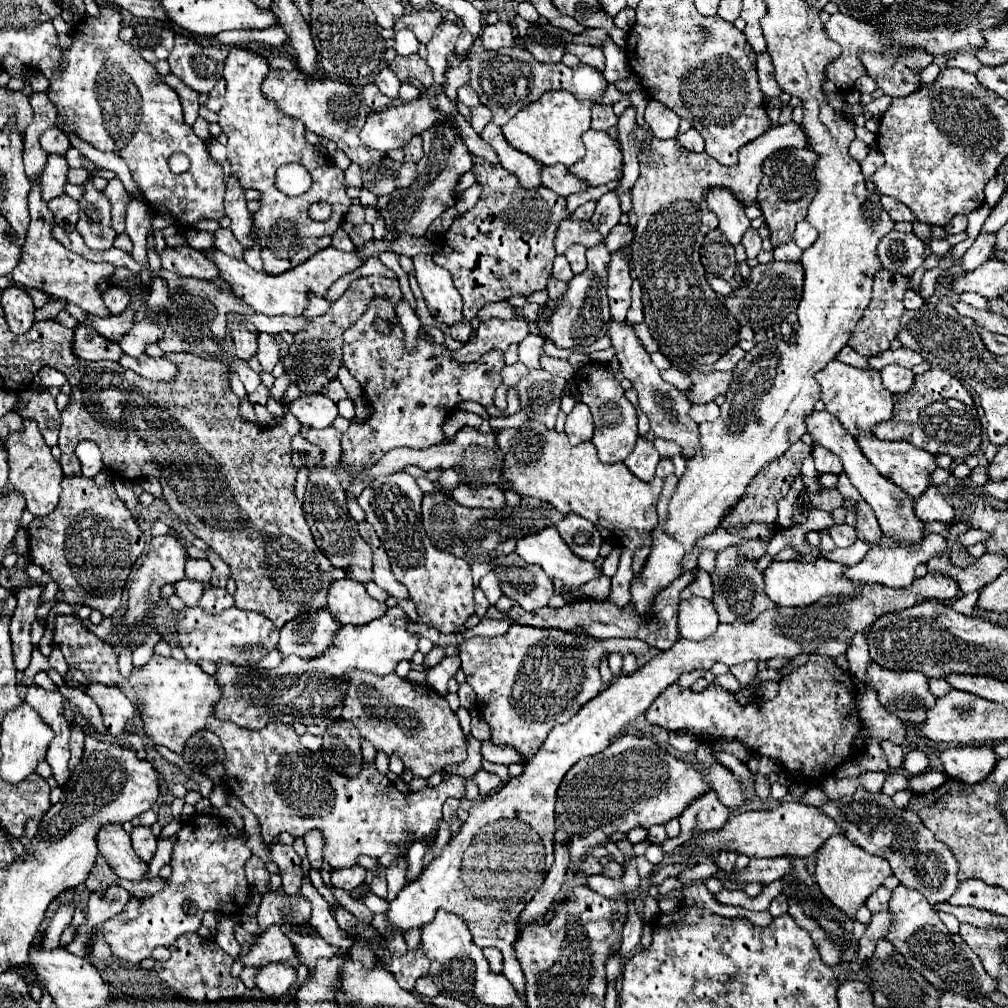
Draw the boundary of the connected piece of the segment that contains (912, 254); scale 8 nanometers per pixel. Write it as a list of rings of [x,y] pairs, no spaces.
[[[892,230],[880,240],[878,256],[884,268],[898,274],[912,274],[926,260],[922,240],[914,234],[902,234],[898,230]]]

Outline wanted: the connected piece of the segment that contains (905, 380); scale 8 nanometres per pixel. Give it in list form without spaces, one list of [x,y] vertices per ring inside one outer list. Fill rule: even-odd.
[[[890,366],[890,368],[884,368],[880,374],[882,374],[882,384],[884,384],[892,394],[908,392],[908,390],[914,386],[914,372],[908,370],[908,368]]]

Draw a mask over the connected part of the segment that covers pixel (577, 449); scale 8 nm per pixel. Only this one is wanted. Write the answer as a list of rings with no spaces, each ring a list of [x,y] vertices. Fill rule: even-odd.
[[[528,420],[520,428],[506,428],[498,432],[498,444],[504,448],[504,480],[510,482],[512,490],[520,496],[532,496],[544,502],[550,502],[558,512],[578,512],[594,522],[602,534],[602,538],[614,546],[636,550],[640,546],[650,546],[650,532],[658,526],[656,502],[662,490],[662,478],[654,476],[650,482],[636,478],[624,464],[604,464],[596,456],[596,448],[592,442],[582,442],[572,446],[564,432],[548,430],[538,420]]]

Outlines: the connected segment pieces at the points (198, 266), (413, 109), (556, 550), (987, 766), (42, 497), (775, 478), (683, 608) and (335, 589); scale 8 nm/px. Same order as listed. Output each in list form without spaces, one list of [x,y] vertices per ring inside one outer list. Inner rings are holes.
[[[190,246],[166,248],[166,252],[162,252],[160,258],[162,258],[162,268],[178,276],[214,280],[218,278],[218,272],[220,272],[210,258],[206,258],[200,250],[194,250]]]
[[[422,94],[418,100],[414,102],[408,102],[408,104],[398,104],[398,106],[390,106],[386,110],[380,110],[380,112],[372,112],[368,114],[366,118],[366,124],[364,128],[360,130],[360,140],[364,144],[368,144],[370,148],[374,150],[380,150],[380,152],[390,152],[390,150],[396,150],[396,148],[404,148],[412,136],[416,134],[422,134],[426,128],[432,126],[434,120],[438,120],[440,114],[434,112],[430,100],[426,94]]]
[[[554,526],[544,528],[544,530],[536,532],[536,534],[528,534],[528,536],[524,536],[522,540],[518,540],[516,554],[522,556],[522,560],[526,560],[528,564],[538,564],[538,566],[542,566],[542,570],[544,570],[550,578],[562,580],[562,584],[564,584],[564,586],[562,586],[562,592],[564,592],[564,594],[570,592],[570,590],[574,590],[574,588],[580,588],[582,584],[586,584],[586,582],[590,582],[590,580],[594,580],[594,578],[598,578],[598,576],[602,576],[602,570],[600,570],[594,562],[576,556],[576,554],[568,548],[568,544],[560,538],[560,534],[558,534],[558,530],[556,530]]]
[[[948,746],[940,752],[940,762],[950,778],[976,784],[992,772],[996,756],[990,746]]]
[[[24,420],[22,430],[10,432],[4,440],[8,462],[10,462],[10,486],[14,490],[20,490],[20,494],[26,500],[26,510],[34,516],[46,516],[50,514],[60,498],[60,482],[64,478],[60,462],[54,460],[50,446],[46,444],[42,432],[38,430],[36,420]]]
[[[798,440],[786,450],[786,454],[782,458],[778,458],[770,466],[762,468],[762,472],[758,472],[758,476],[754,476],[754,480],[750,482],[750,488],[746,488],[746,494],[742,496],[742,500],[734,508],[730,508],[730,512],[722,518],[720,526],[722,528],[736,528],[736,526],[752,524],[752,522],[776,526],[776,522],[778,522],[778,502],[792,488],[792,482],[798,476],[798,466],[806,456],[810,456],[810,446],[806,446],[804,442]]]
[[[690,598],[680,602],[678,628],[680,636],[688,640],[706,640],[718,628],[718,614],[710,600]]]
[[[334,580],[328,588],[328,608],[340,624],[368,624],[384,616],[388,606],[374,600],[366,588],[354,580]]]

